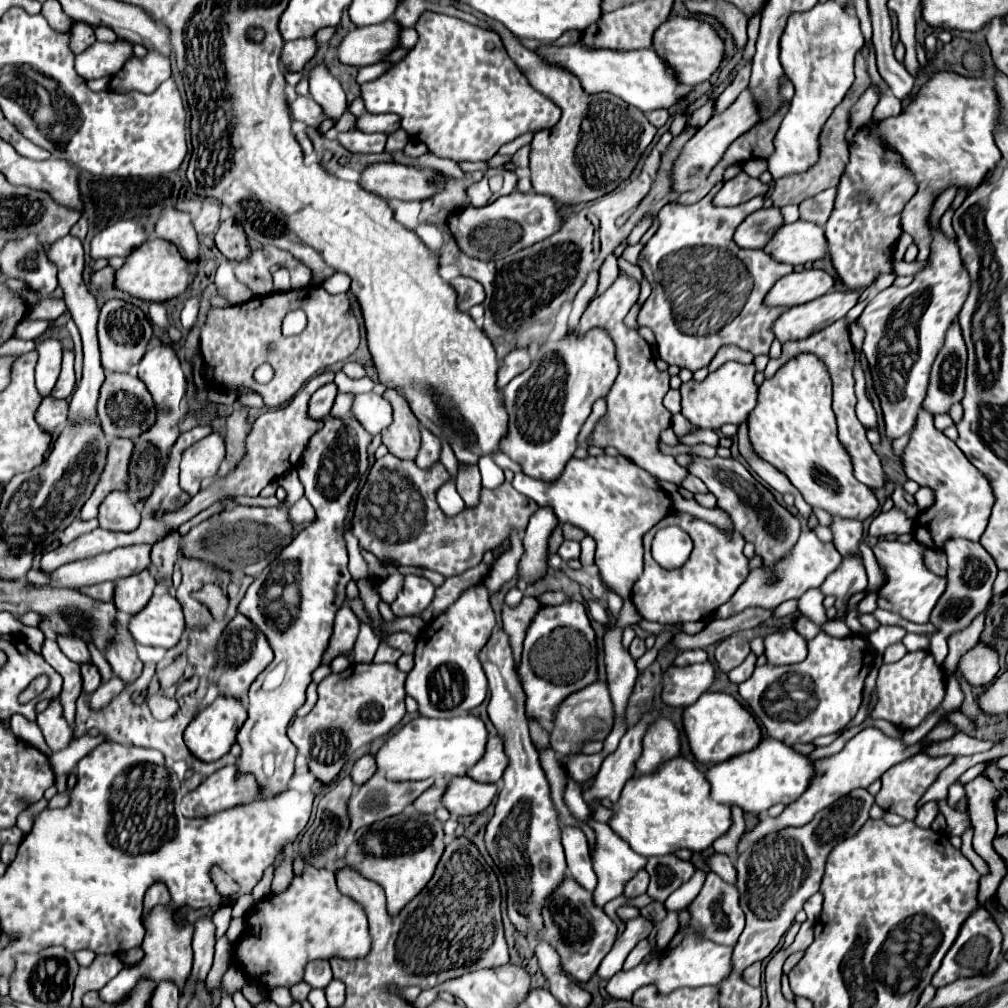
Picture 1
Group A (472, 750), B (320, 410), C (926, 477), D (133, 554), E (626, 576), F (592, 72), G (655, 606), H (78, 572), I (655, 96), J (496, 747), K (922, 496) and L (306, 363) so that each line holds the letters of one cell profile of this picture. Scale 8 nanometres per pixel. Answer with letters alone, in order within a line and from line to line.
A
B
C
D H
E
F I
G
J
K
L

